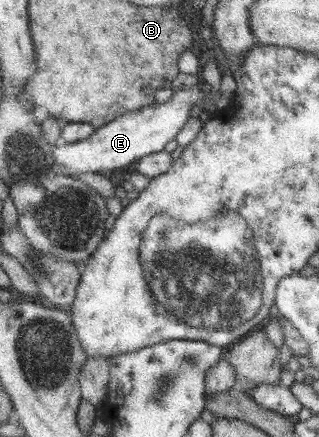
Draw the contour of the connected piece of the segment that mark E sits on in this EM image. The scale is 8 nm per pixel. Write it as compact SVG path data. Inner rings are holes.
M200 79L194 86L184 86L182 90L172 92L171 98L163 104L151 102L149 106L125 112L111 122L95 127L93 134L77 142L66 142L61 147L53 146L51 149L53 165L59 164L61 168L65 168L66 173L95 172L107 175L112 170L136 163L147 154L163 150L163 146L175 138L190 117L191 105L202 102L201 84Z

